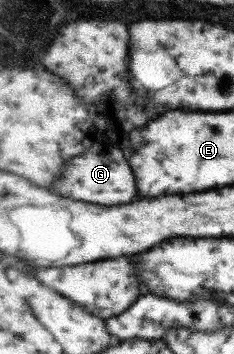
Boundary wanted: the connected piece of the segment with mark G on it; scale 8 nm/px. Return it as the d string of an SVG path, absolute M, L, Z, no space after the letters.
M107 141L96 142L92 148L84 152L86 156L76 156L66 164L64 174L56 182L54 191L74 200L84 201L104 206L127 205L138 196L138 181L134 169L124 158L124 152Z

